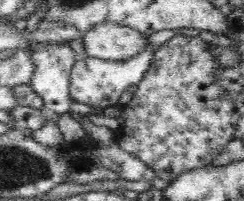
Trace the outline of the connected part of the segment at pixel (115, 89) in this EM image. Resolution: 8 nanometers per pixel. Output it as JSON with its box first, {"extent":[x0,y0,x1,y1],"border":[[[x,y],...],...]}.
{"extent":[68,45,154,109],"border":[[[149,45],[146,51],[132,59],[110,61],[97,57],[82,56],[76,63],[69,76],[68,94],[73,102],[83,103],[89,107],[107,109],[120,104],[121,95],[129,89],[129,85],[138,85],[146,71],[151,67],[154,51]]]}

